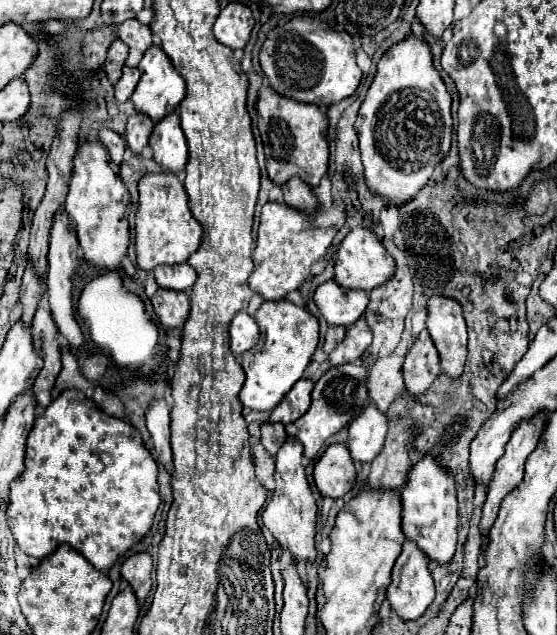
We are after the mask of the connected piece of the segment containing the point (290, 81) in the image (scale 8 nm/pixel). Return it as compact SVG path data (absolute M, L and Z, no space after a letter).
M294 16L284 26L270 30L260 48L260 66L272 90L308 104L332 106L350 98L362 78L362 70L356 66L356 48L352 46L352 38L346 32L334 30L316 16Z

